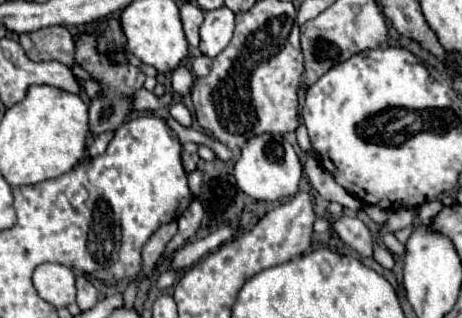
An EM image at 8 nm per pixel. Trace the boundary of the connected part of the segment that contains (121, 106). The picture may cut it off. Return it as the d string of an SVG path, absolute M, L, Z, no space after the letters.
M81 33L79 37L81 37L81 41L77 43L75 61L85 71L89 71L93 75L93 79L101 85L101 97L99 99L91 99L91 103L89 103L89 129L97 137L103 131L115 131L115 129L119 129L123 125L125 117L131 115L131 111L133 111L131 109L131 95L139 87L143 87L145 75L137 67L133 67L129 63L125 63L125 65L111 65L107 61L107 57L103 57L101 53L97 53L97 43L95 43L95 39L89 33Z

